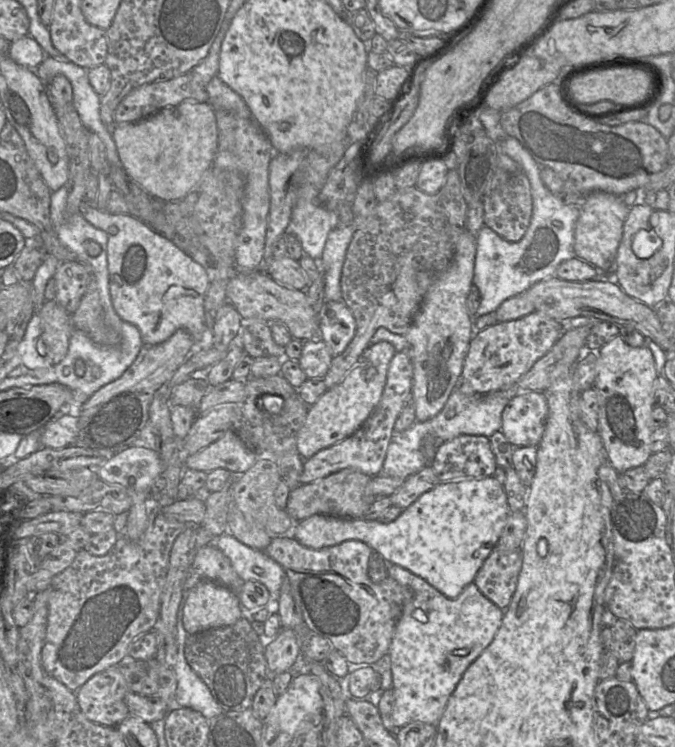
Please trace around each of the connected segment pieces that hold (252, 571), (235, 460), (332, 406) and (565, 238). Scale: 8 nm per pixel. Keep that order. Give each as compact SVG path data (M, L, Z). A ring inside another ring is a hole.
M230 533L222 534L215 538L213 543L229 559L238 576L244 581L255 580L262 583L270 594L269 604L264 608L269 610L270 615L278 612L278 599L280 589L286 574L284 569L264 551L253 549L234 538Z
M229 429L201 451L184 456L184 468L210 472L226 469L232 474L241 475L257 461L257 456L248 449L238 435Z
M387 341L370 344L341 382L309 406L296 442L304 460L349 437L367 420L381 399L389 364L395 354L394 346Z
M507 135L498 147L501 153L521 166L529 180L532 216L527 231L518 242L504 240L485 225L479 230L472 283L480 291L481 302L473 319L494 313L506 299L522 294L534 284L555 275L562 262L575 257L574 227L579 217L579 206L565 205L550 192L540 176L542 167L516 138Z

